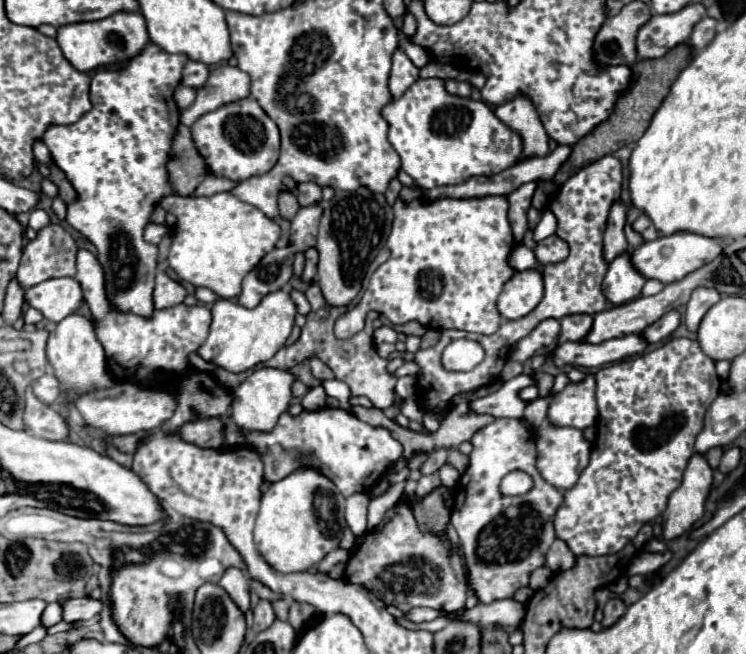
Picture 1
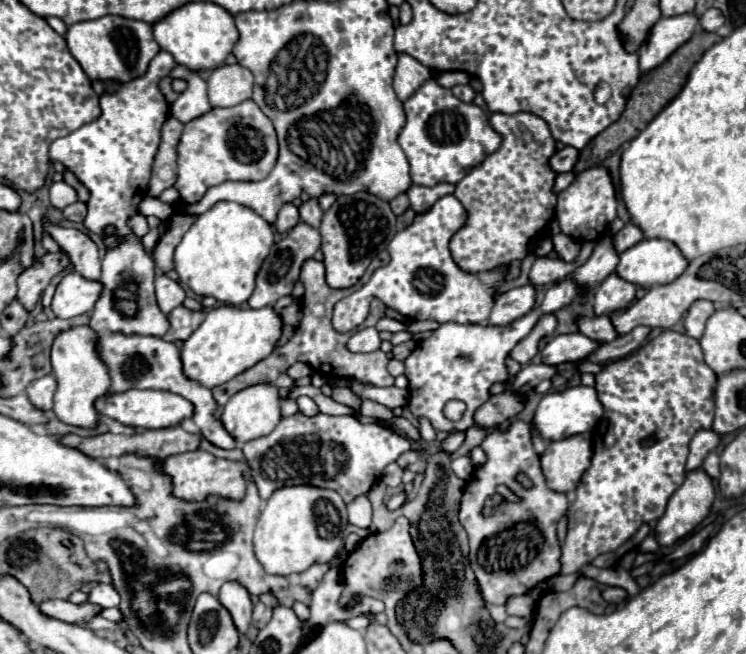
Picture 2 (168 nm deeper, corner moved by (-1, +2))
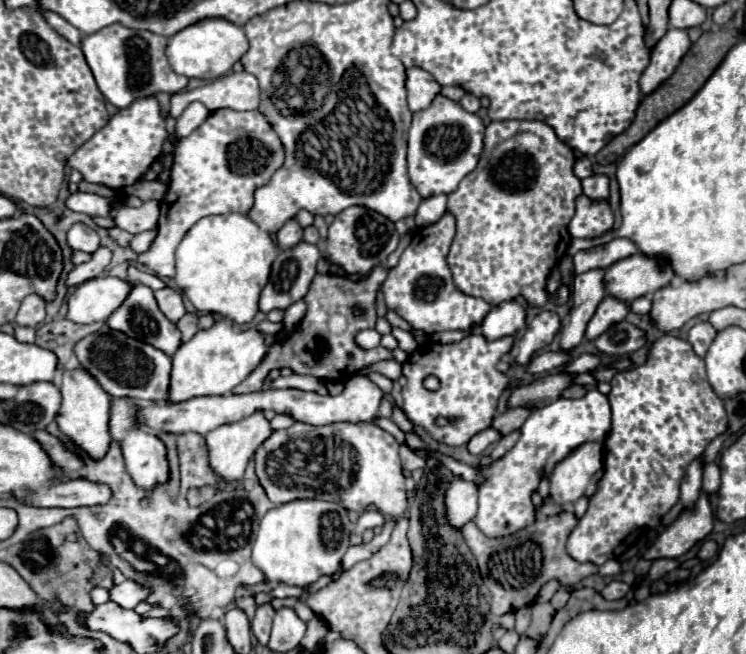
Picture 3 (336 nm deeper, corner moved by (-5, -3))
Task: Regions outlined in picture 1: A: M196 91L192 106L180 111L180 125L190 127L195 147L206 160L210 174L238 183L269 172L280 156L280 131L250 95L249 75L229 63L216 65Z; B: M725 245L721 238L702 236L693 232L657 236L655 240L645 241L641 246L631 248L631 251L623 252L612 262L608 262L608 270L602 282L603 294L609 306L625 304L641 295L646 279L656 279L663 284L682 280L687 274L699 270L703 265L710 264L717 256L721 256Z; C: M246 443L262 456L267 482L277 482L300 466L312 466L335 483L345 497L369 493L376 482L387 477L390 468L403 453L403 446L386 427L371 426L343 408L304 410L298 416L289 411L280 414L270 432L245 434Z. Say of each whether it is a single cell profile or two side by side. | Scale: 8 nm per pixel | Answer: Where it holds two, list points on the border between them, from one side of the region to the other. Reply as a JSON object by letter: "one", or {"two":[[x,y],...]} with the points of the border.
{"A":{"two":[[250,95],[224,103],[213,111],[208,111],[201,115],[190,127]]},"B":{"two":[[630,251],[630,261],[646,278]]},"C":"one"}

